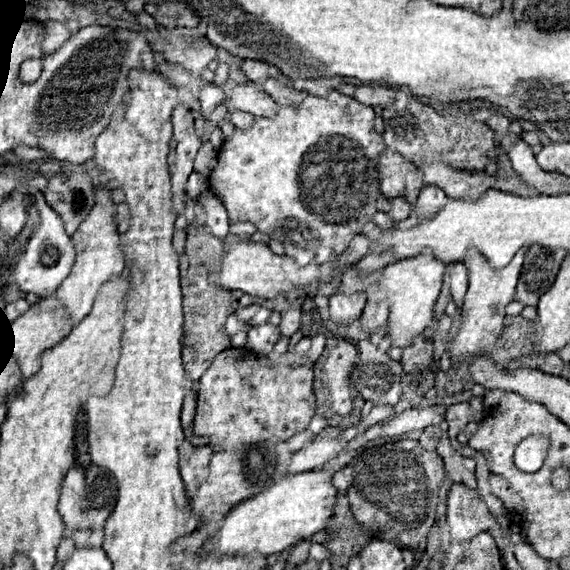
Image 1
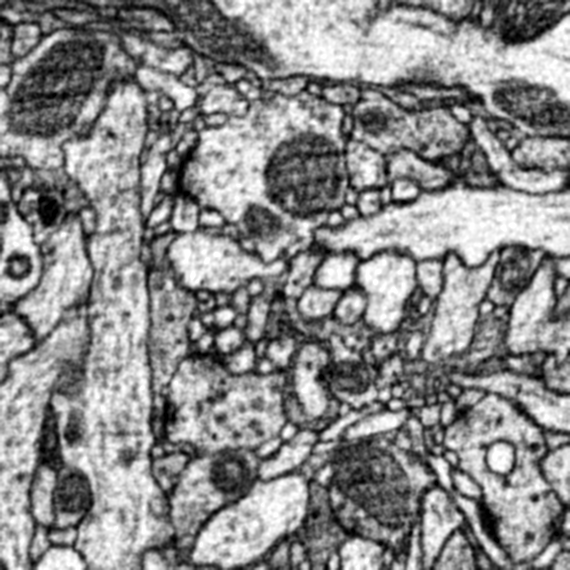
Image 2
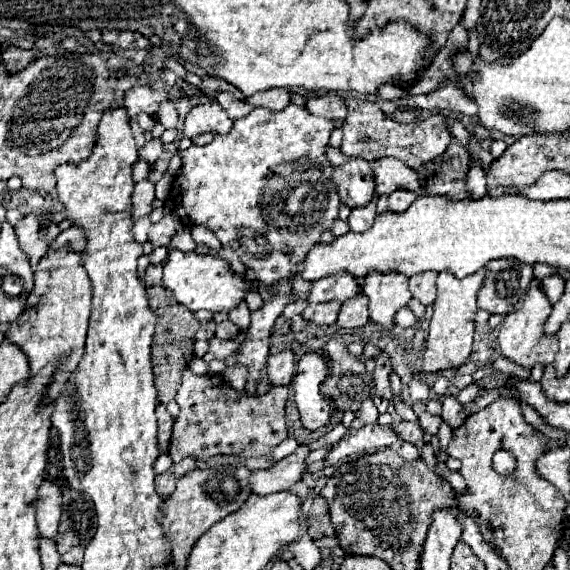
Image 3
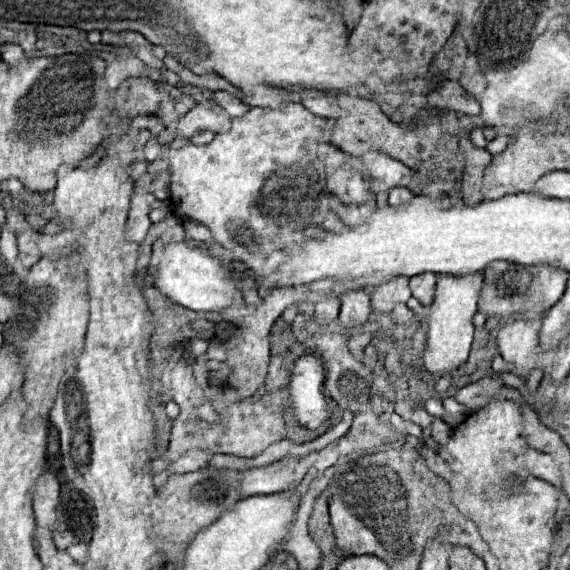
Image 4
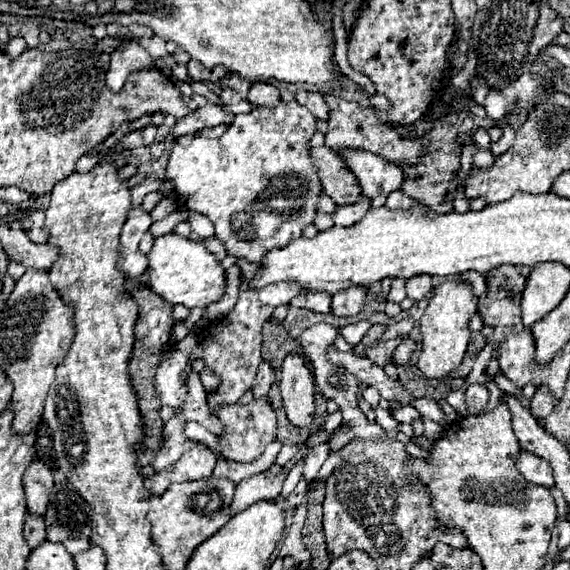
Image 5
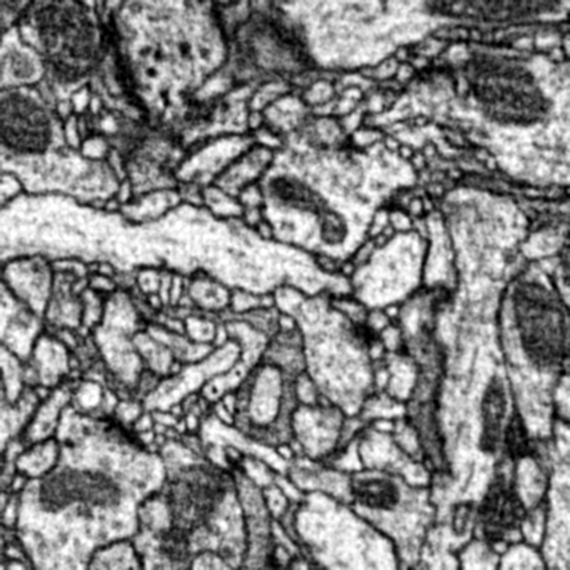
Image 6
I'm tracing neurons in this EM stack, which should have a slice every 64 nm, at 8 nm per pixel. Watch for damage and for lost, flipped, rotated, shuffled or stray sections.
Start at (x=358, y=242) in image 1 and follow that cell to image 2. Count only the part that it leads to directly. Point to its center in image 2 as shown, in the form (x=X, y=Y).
(x=301, y=272)

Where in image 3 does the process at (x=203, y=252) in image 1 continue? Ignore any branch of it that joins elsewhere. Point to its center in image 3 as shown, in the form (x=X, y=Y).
(x=173, y=346)

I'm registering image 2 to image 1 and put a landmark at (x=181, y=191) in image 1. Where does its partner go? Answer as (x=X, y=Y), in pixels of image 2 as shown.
(x=153, y=191)

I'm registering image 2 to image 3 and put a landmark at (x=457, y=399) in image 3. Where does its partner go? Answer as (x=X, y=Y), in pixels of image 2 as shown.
(x=454, y=392)

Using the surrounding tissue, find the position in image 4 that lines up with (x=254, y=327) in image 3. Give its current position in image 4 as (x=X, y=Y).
(x=254, y=327)

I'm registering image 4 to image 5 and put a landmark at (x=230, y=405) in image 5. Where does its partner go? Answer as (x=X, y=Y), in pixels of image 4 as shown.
(x=234, y=404)

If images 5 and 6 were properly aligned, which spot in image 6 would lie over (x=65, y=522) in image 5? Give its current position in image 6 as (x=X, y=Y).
(x=500, y=526)

